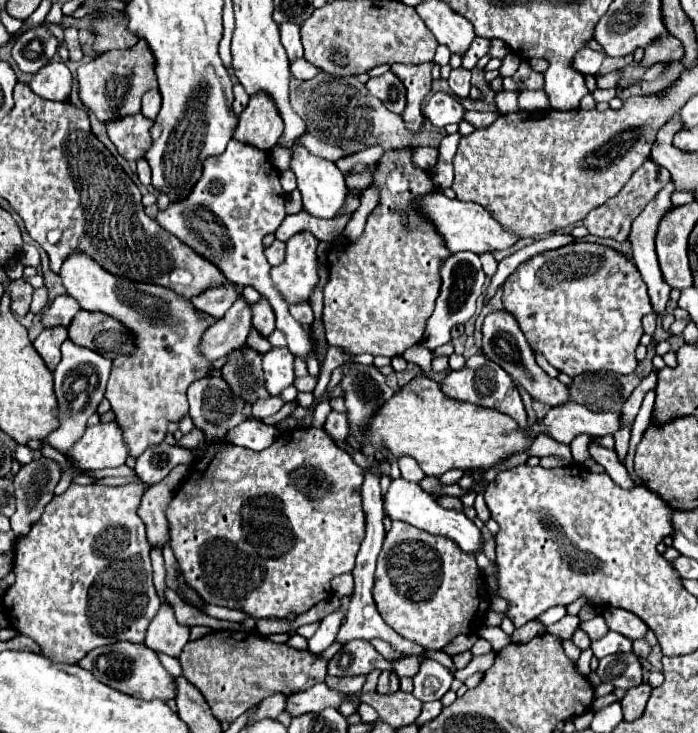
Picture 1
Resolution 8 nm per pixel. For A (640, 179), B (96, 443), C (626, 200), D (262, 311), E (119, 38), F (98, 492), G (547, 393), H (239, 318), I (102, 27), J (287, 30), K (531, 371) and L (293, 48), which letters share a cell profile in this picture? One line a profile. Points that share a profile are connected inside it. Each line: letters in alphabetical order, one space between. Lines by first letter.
A C
B
D
E I
F
G K
H
J L

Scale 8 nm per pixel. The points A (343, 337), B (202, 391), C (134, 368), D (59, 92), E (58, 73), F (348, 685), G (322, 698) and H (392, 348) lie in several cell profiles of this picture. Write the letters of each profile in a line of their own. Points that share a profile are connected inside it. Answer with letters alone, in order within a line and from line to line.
A H
B
C
D E
F
G

